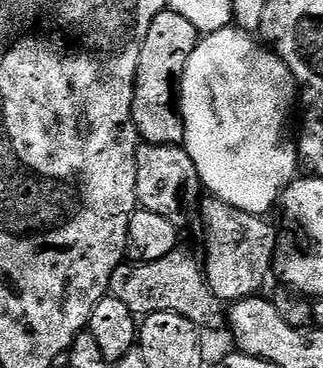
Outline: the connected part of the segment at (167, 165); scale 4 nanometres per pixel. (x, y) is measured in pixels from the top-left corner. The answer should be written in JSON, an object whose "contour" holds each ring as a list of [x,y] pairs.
{"contour":[[[141,144],[137,148],[137,205],[147,212],[167,216],[178,224],[189,214],[189,209],[198,205],[203,194],[201,177],[191,156],[181,146],[154,146]]]}

